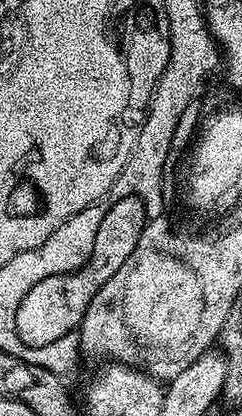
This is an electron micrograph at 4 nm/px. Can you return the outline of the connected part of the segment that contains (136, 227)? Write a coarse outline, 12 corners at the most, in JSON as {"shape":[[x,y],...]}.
{"shape":[[140,196],[109,205],[80,276],[62,274],[52,312],[82,319],[130,258],[147,221]]}

